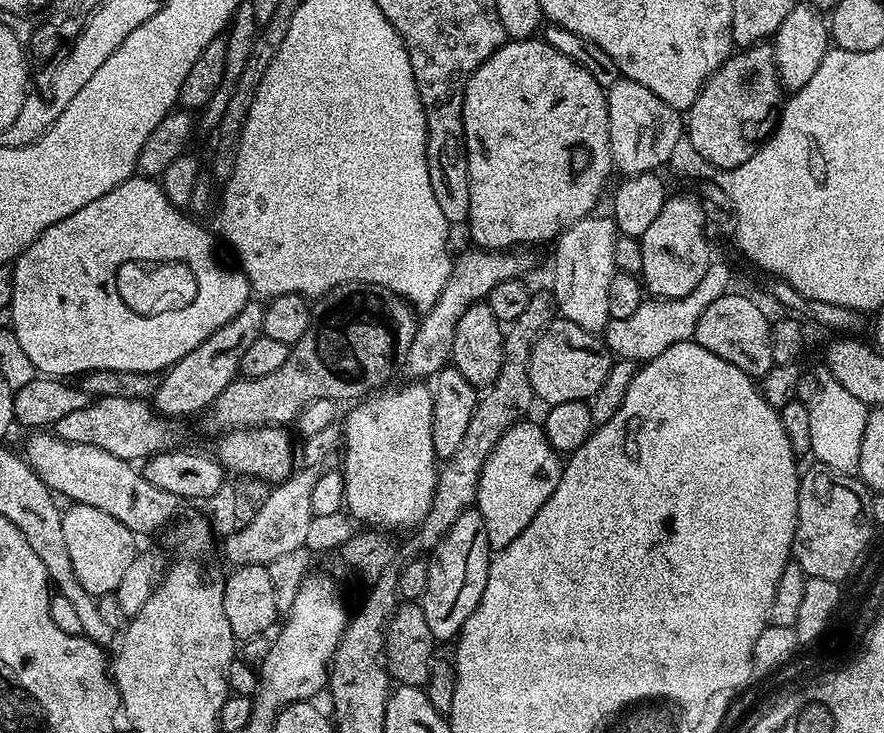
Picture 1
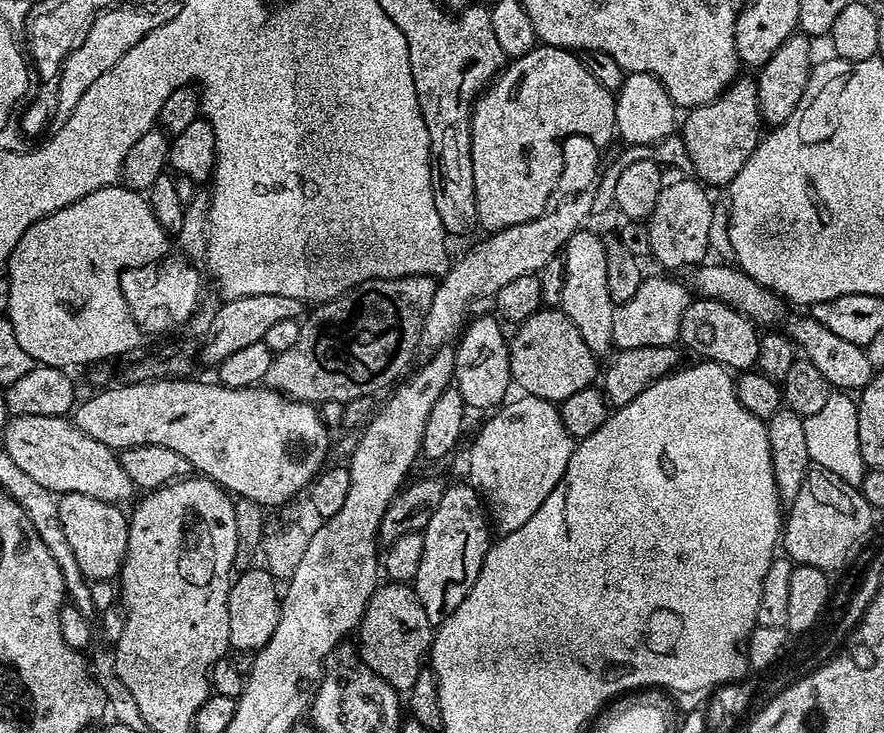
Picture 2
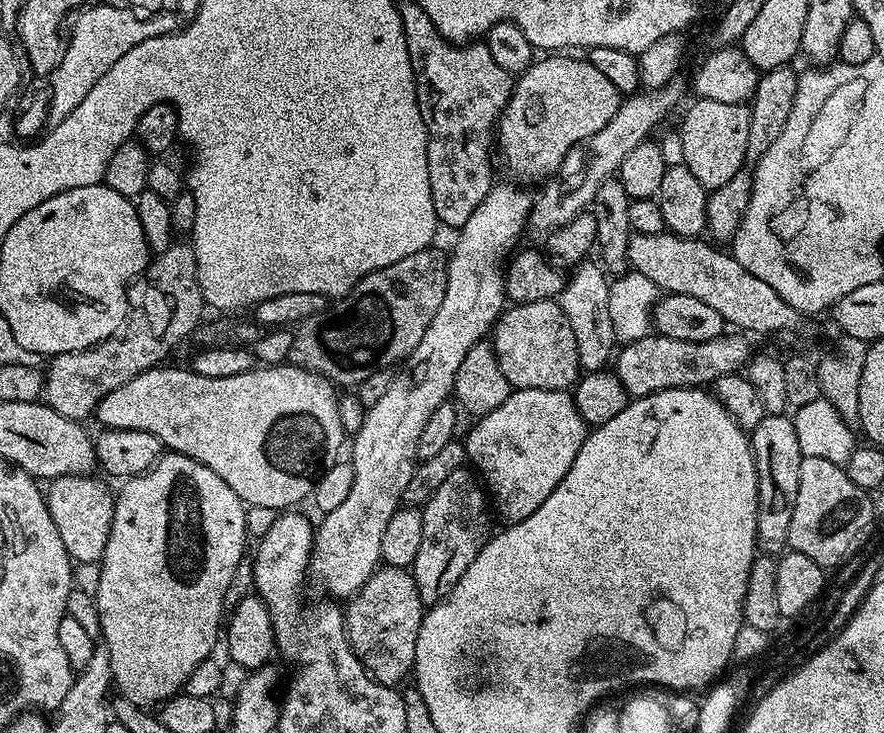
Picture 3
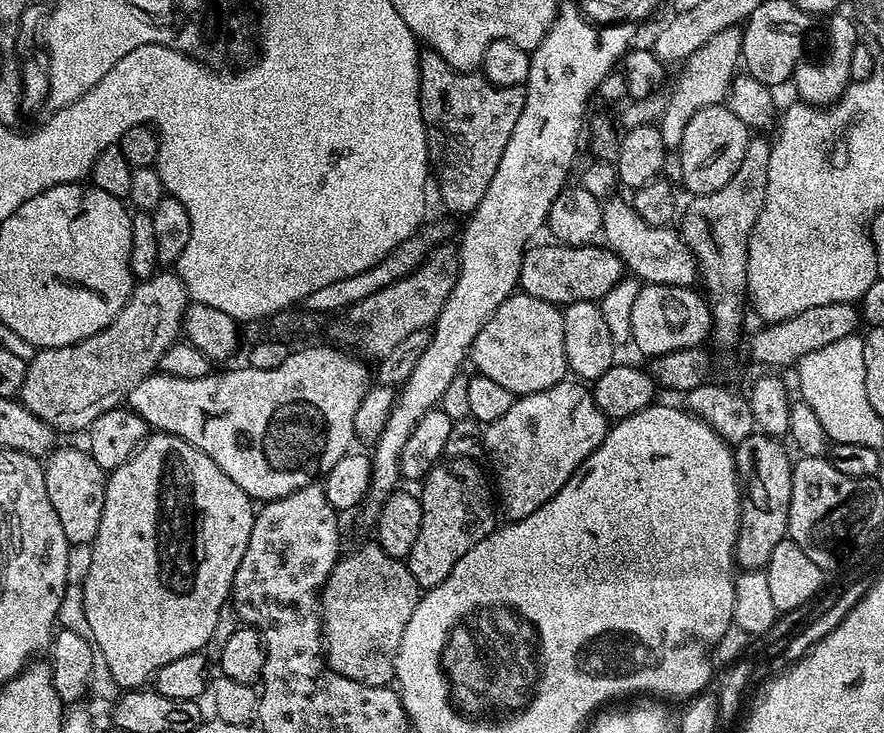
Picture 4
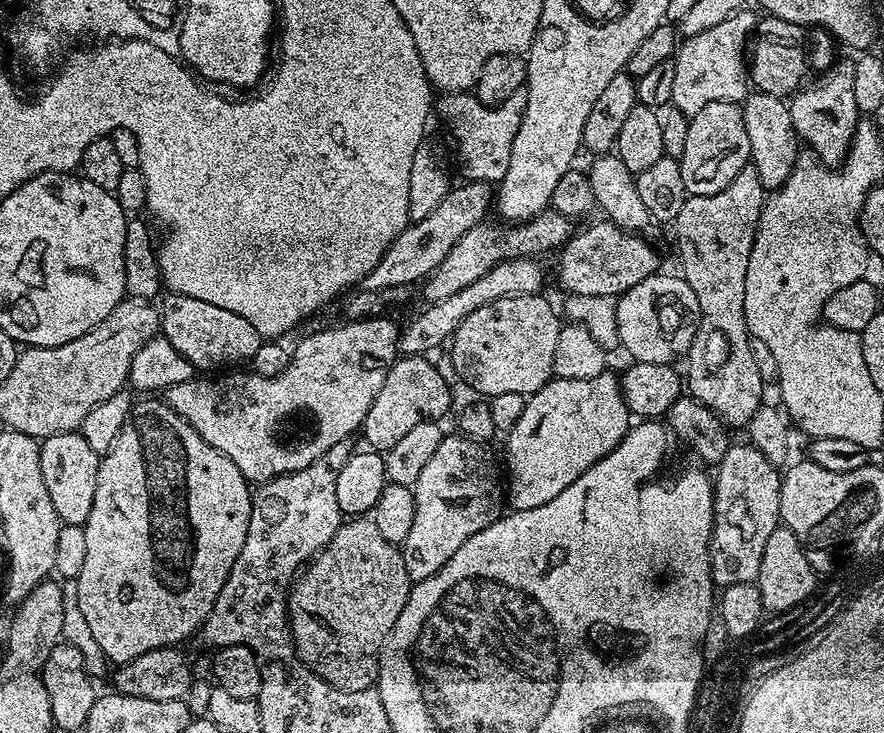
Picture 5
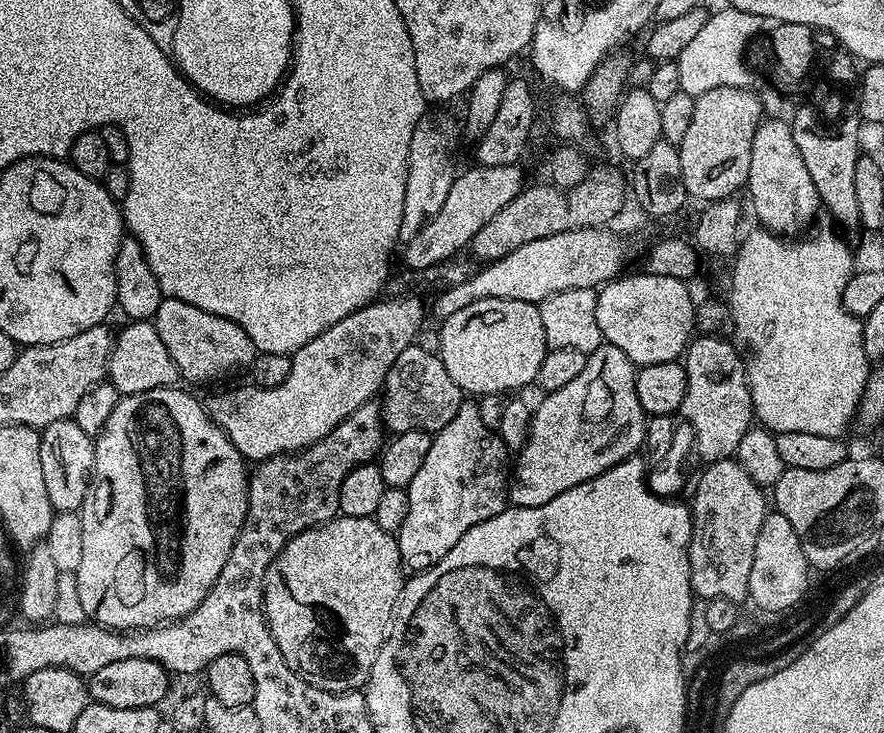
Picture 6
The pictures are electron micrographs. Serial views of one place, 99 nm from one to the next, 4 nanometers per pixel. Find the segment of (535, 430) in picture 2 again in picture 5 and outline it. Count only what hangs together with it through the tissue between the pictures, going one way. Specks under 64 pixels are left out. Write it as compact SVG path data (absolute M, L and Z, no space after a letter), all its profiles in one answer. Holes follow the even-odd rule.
M605 370L594 378L578 378L577 380L551 379L542 390L527 397L522 415L518 422L507 429L508 441L504 444L504 452L508 455L508 472L506 468L506 504L511 511L534 510L534 506L546 506L550 498L558 498L570 482L582 478L594 462L598 462L606 454L614 450L622 442L630 427L630 413L620 396L620 378L612 370Z

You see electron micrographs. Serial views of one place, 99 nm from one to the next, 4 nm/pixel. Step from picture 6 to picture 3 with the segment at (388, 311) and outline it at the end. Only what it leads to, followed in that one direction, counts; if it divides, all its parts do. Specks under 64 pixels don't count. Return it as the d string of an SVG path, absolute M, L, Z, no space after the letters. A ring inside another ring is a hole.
M291 362L271 366L254 366L249 372L230 374L230 378L206 378L202 374L193 372L188 366L184 366L184 368L166 367L150 368L140 376L132 378L130 382L126 382L125 385L118 386L112 393L106 394L96 407L94 420L97 420L104 428L146 430L150 434L154 434L154 438L161 440L165 449L186 454L190 458L202 462L210 470L214 470L214 474L218 474L218 478L222 478L222 482L226 482L226 486L230 486L230 490L234 490L234 494L238 494L245 505L252 507L253 504L256 508L288 510L293 506L300 506L300 503L303 500L307 501L313 490L316 489L316 479L326 470L330 470L330 466L334 466L341 459L340 447L344 444L346 433L340 417L340 396L337 385L333 384L331 380L327 380L325 376L319 376L316 372L299 368L297 364Z

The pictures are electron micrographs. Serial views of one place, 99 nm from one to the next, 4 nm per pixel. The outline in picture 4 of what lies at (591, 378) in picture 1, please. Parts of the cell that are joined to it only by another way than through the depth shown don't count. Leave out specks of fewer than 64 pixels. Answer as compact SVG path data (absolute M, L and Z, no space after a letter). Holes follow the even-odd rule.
M513 294L494 310L472 343L470 364L479 375L506 386L513 397L529 396L560 384L569 375L566 362L564 313L542 298Z

